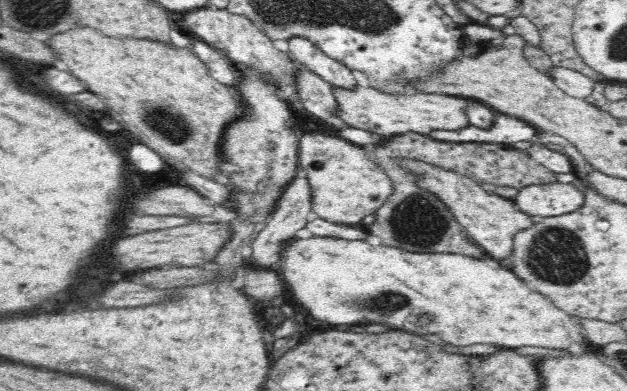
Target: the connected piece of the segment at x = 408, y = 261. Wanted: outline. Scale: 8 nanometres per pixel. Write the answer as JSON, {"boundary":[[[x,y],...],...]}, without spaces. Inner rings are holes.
{"boundary":[[[308,237],[292,239],[283,243],[282,267],[280,275],[288,287],[290,297],[300,303],[310,316],[306,323],[296,330],[301,332],[302,339],[313,334],[329,330],[347,330],[352,323],[384,323],[394,329],[410,329],[419,336],[424,333],[440,335],[444,343],[454,347],[466,347],[476,343],[490,343],[500,347],[550,347],[550,349],[568,349],[576,339],[586,343],[582,329],[570,321],[570,315],[554,307],[540,293],[530,291],[512,271],[494,269],[486,261],[456,255],[456,253],[408,253],[392,247],[372,247],[366,241],[348,241],[336,237]]]}

